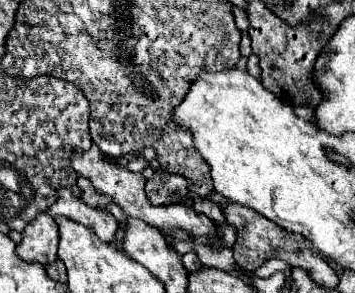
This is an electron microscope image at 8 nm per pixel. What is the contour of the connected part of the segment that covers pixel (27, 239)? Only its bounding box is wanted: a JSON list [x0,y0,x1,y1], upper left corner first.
[18,213,58,265]

